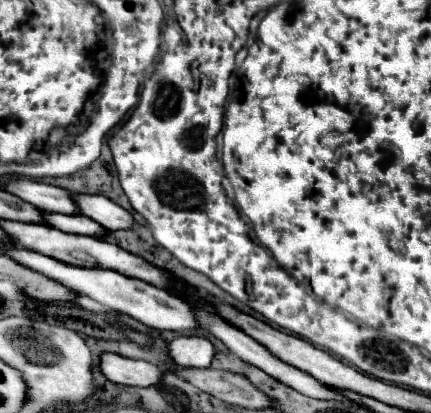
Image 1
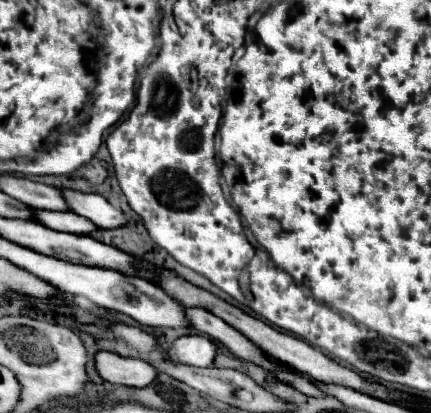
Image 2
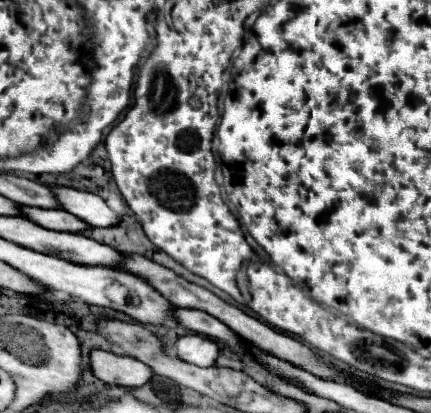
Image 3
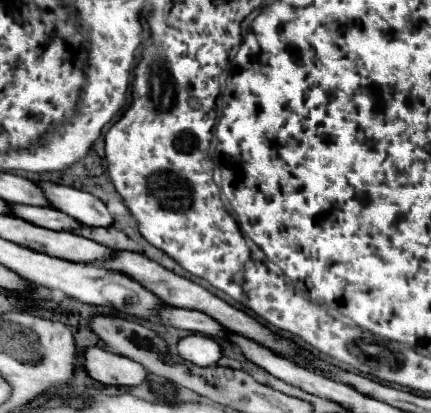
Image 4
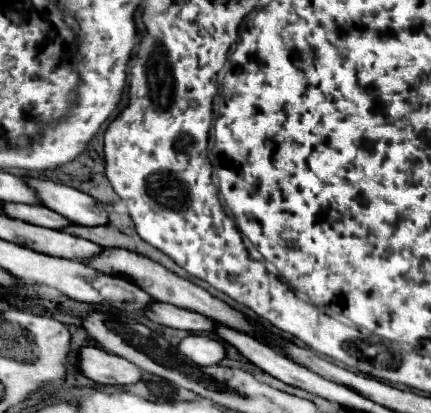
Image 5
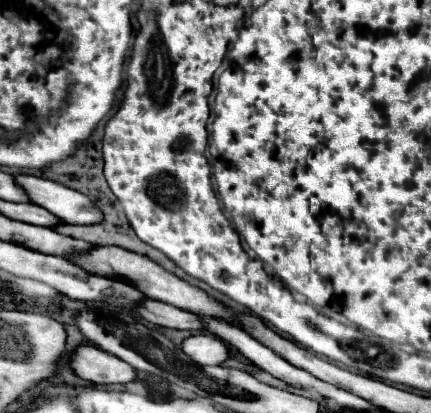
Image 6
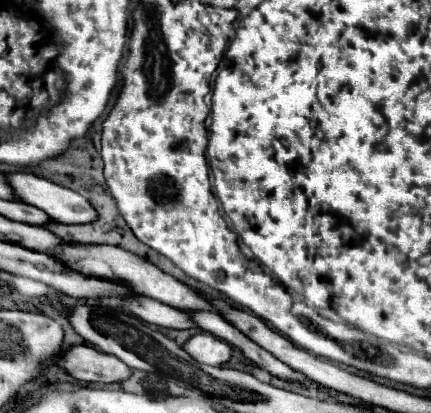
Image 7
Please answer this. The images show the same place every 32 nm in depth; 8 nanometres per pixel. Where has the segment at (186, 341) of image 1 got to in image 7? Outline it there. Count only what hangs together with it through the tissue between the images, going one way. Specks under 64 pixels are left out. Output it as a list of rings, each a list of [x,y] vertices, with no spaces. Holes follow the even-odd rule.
[[[208,332],[194,334],[186,344],[184,350],[198,362],[210,366],[222,366],[232,358],[232,346]]]

